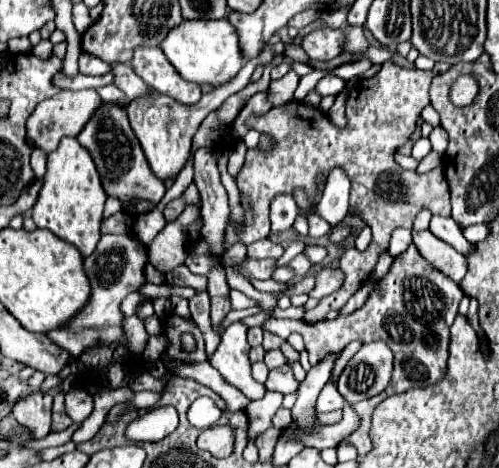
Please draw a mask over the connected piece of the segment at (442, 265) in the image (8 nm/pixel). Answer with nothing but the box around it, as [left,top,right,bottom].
[413,230,467,282]

